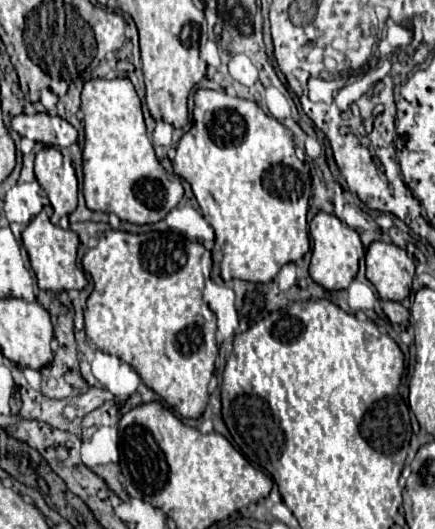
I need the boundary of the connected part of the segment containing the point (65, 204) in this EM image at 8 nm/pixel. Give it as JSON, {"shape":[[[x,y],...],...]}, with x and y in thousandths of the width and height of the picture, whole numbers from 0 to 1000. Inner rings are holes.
{"shape":[[[103,276],[80,299],[80,333],[126,397],[115,418],[136,423],[145,408],[159,408],[177,393],[177,340],[149,340],[145,333],[145,295],[131,280]]]}

